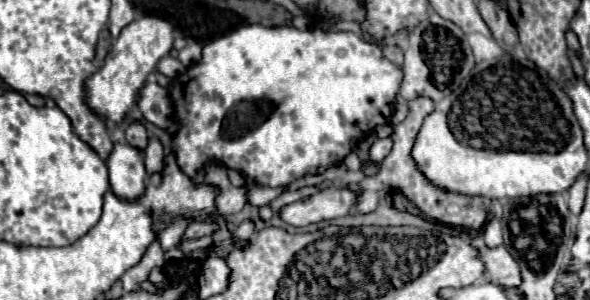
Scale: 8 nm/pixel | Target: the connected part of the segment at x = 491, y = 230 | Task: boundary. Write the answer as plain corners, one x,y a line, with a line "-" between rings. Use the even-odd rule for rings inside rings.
496,219
488,221
486,227
484,227
484,231
482,231
482,237
484,237
484,241
486,241
488,247
502,245
502,229
500,229
500,223

